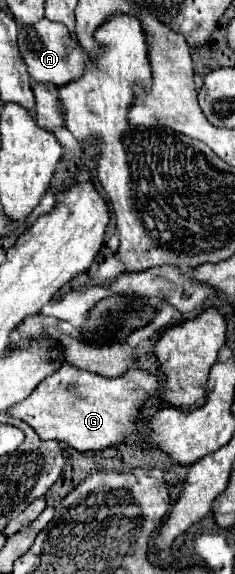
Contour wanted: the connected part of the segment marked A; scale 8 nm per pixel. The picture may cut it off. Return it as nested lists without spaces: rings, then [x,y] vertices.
[[[42,19],[32,27],[22,27],[22,33],[26,33],[26,35],[18,35],[18,47],[20,47],[22,59],[24,59],[32,79],[54,83],[54,85],[62,87],[66,83],[72,83],[74,79],[78,79],[84,73],[84,69],[86,69],[84,49],[80,47],[78,41],[72,39],[70,31],[66,27],[62,27],[62,23]]]

